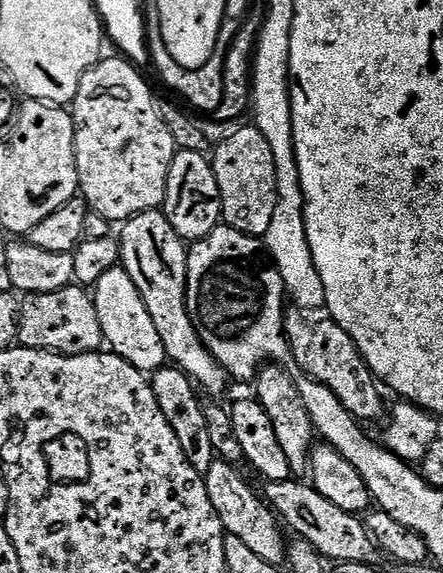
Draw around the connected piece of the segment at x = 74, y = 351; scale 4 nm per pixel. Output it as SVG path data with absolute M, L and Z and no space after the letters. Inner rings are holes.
M77 283L60 291L29 294L22 301L22 314L18 317L17 344L23 349L43 349L69 357L99 352L104 338L93 296Z

